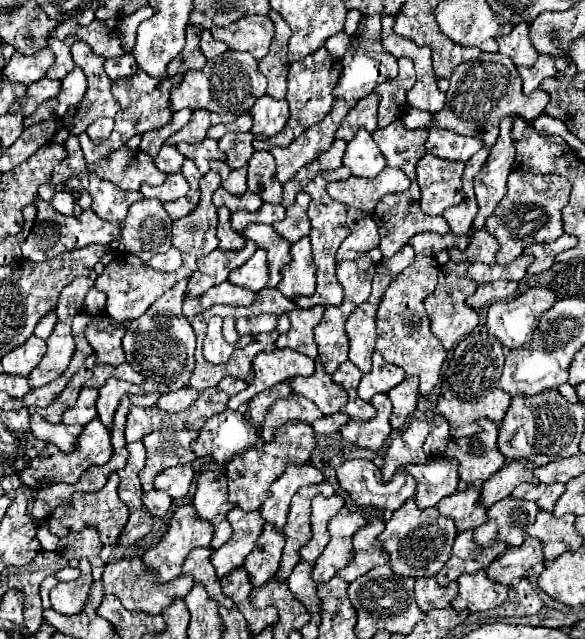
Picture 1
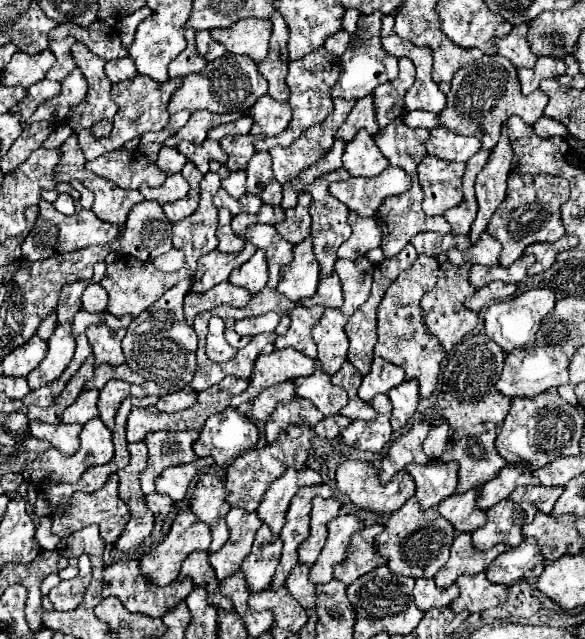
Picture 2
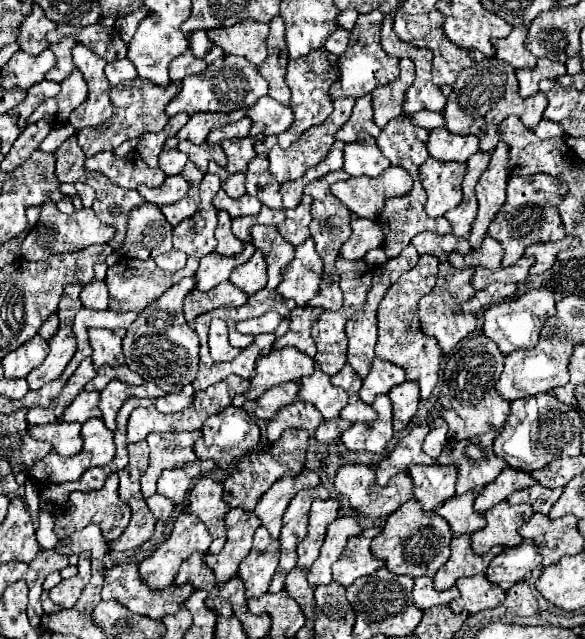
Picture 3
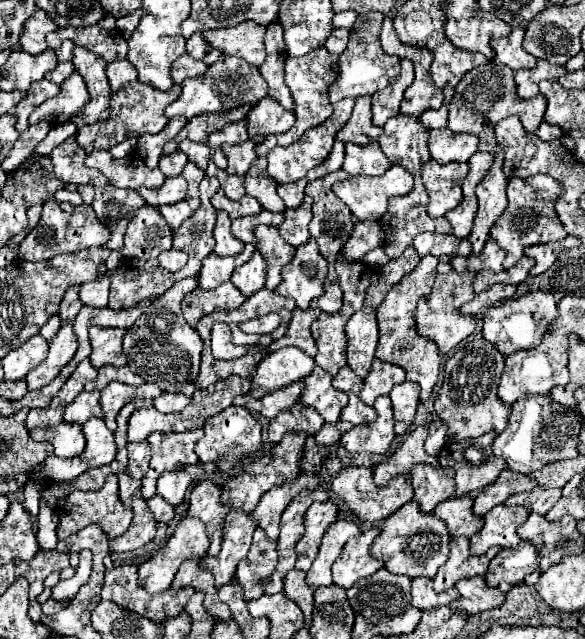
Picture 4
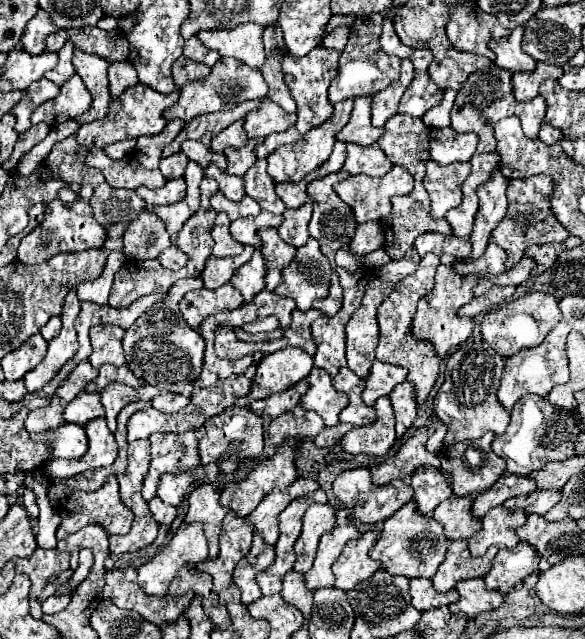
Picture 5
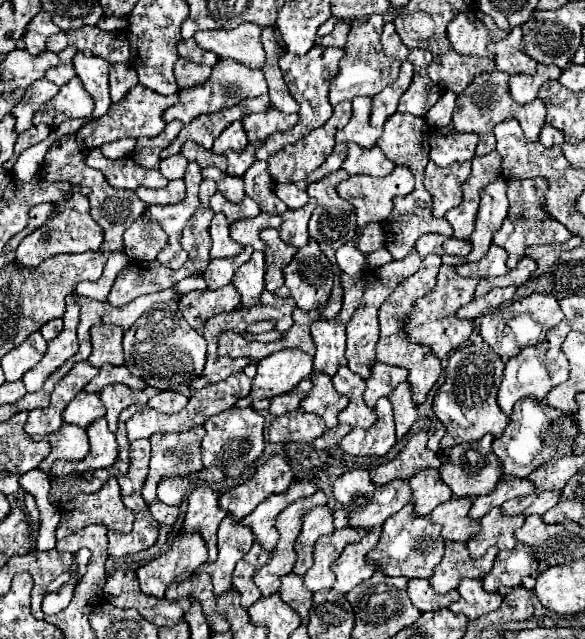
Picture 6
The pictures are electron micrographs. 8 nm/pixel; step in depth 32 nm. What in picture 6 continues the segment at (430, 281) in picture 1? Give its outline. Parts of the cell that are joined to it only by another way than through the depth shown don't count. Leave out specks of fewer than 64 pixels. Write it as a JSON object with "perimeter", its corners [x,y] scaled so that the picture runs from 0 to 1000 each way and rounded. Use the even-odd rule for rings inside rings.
{"perimeter":[[[728,401],[725,407],[725,419],[718,419],[708,432],[694,435],[691,441],[684,441],[677,448],[677,454],[667,460],[667,466],[650,479],[650,488],[646,488],[646,498],[650,498],[650,532],[646,532],[646,541],[643,541],[643,563],[646,567],[656,567],[656,570],[680,570],[680,573],[691,573],[697,576],[697,601],[701,601],[701,613],[704,613],[704,626],[711,632],[721,632],[732,620],[732,613],[738,610],[738,604],[745,601],[752,582],[756,582],[756,573],[752,573],[752,563],[742,557],[742,551],[732,545],[732,541],[718,541],[718,538],[704,538],[691,520],[687,520],[687,498],[697,491],[697,485],[708,479],[708,473],[738,457],[738,451],[745,448],[745,426],[749,419],[756,416],[756,407],[752,401]]]}

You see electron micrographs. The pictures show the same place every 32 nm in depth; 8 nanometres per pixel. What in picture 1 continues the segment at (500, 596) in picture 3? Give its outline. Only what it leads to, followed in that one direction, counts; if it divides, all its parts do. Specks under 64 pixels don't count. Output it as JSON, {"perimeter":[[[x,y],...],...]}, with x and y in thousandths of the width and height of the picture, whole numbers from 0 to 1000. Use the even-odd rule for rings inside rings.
{"perimeter":[[[831,895],[786,901],[783,920],[786,920],[783,933],[773,939],[773,951],[779,958],[786,958],[786,955],[803,955],[803,958],[841,955],[865,939],[865,926],[868,926],[868,917],[841,911],[831,901]]]}

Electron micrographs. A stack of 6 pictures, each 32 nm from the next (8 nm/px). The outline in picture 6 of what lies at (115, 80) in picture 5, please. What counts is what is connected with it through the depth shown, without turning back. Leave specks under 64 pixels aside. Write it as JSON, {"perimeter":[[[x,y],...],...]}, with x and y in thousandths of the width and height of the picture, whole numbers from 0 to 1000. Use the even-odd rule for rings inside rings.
{"perimeter":[[[195,100],[188,106],[188,150],[191,150],[191,163],[202,163],[205,156],[212,156],[212,150],[232,131],[236,131],[236,119],[232,119],[232,110],[222,100]]]}

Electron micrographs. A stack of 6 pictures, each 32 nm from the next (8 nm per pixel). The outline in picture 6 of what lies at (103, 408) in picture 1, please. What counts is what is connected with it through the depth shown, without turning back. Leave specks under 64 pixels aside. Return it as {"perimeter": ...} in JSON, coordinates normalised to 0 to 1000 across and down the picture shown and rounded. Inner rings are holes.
{"perimeter":[[[212,601],[181,604],[171,613],[171,623],[174,623],[174,632],[181,635],[181,657],[185,657],[188,676],[198,676],[198,660],[212,638],[219,638],[226,632],[246,632],[246,613],[215,607]]]}

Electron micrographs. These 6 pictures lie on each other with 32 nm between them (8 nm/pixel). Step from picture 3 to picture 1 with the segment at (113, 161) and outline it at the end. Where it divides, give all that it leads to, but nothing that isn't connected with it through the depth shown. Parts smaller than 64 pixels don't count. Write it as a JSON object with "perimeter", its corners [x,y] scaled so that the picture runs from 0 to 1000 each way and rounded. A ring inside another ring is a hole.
{"perimeter":[[[202,232],[191,244],[168,250],[164,257],[147,257],[174,282],[195,285],[209,297],[239,297],[239,288],[250,285],[256,291],[274,291],[284,282],[284,272],[274,269],[263,250],[236,235]]]}

